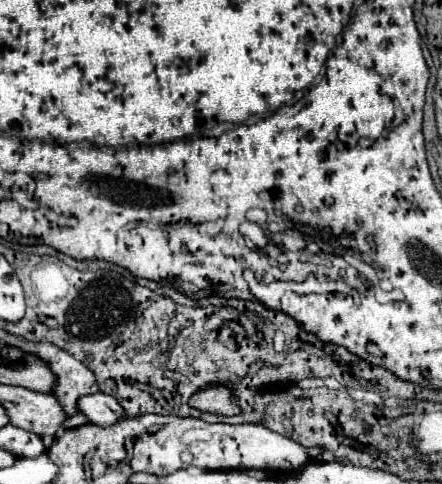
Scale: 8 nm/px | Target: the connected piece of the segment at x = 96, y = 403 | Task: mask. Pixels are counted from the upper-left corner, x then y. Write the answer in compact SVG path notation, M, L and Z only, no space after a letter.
M102 392L78 398L76 406L78 406L80 414L84 414L88 418L88 422L96 424L96 426L112 426L122 418L122 408L120 408L118 400L114 396L102 394Z

